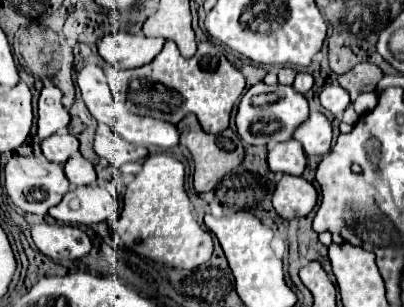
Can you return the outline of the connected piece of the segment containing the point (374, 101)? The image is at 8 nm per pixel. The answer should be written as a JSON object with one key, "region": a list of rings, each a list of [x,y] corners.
{"region":[[[375,91],[361,94],[351,106],[359,116],[372,111],[378,104],[380,93]]]}

